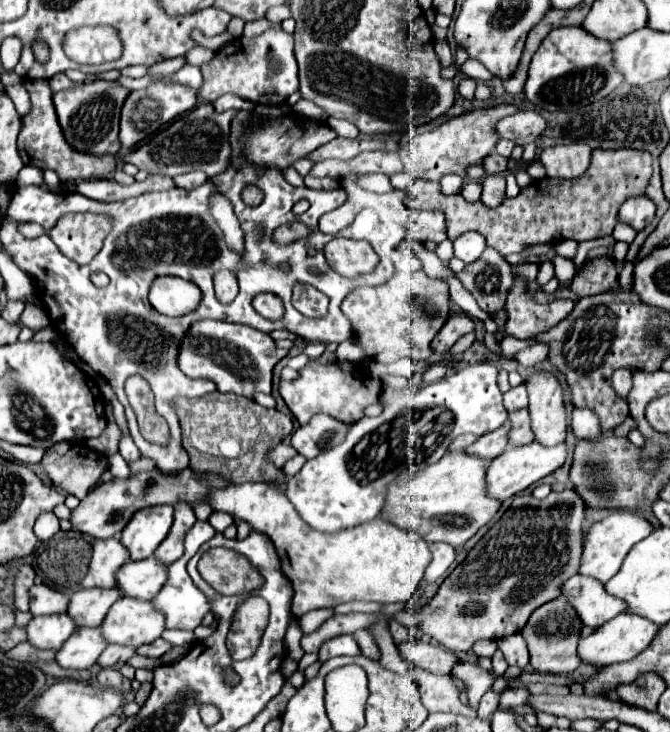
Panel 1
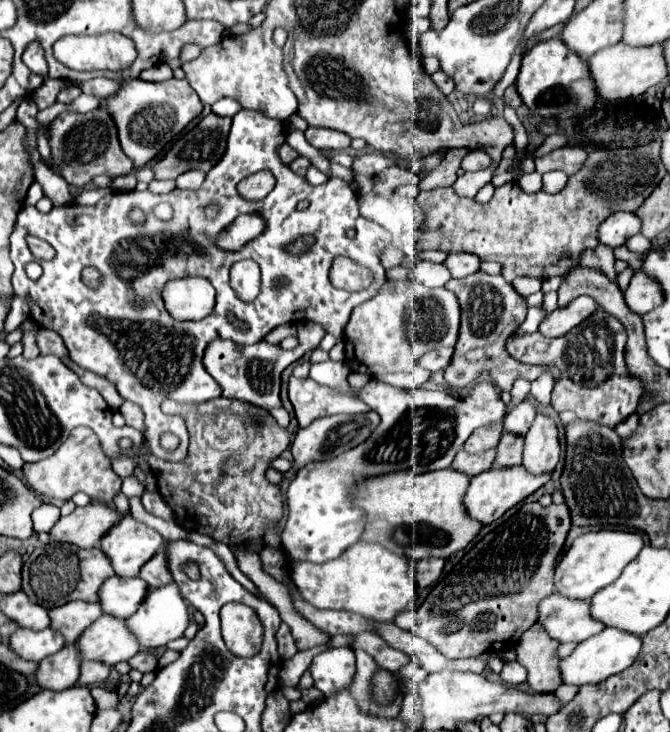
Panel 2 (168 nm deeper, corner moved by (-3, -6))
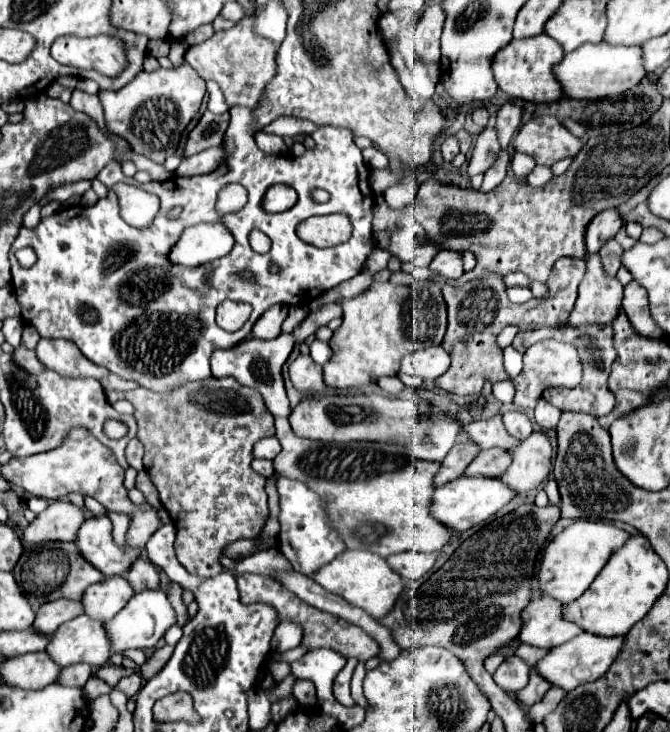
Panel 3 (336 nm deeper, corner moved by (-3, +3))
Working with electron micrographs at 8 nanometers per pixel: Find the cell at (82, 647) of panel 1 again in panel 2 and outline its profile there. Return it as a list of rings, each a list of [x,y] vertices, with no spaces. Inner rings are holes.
[[[65,644],[55,656],[47,656],[47,660],[39,662],[35,682],[47,690],[71,688],[77,684],[81,664],[83,660],[79,660],[75,644]]]

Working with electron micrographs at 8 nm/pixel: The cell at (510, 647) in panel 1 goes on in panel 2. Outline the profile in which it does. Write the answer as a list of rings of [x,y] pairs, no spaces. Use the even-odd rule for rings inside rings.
[[[505,662],[505,666],[503,666],[503,670],[501,670],[499,676],[503,678],[503,682],[507,686],[519,686],[519,684],[525,682],[527,670],[519,662]]]

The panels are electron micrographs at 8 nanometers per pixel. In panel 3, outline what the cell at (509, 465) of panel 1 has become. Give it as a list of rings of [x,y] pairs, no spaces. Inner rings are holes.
[[[459,477],[451,483],[445,483],[435,489],[435,495],[431,497],[431,517],[439,523],[443,523],[453,533],[463,533],[471,529],[473,525],[489,519],[495,515],[501,507],[505,507],[515,497],[515,491],[505,487],[499,479],[489,477]]]

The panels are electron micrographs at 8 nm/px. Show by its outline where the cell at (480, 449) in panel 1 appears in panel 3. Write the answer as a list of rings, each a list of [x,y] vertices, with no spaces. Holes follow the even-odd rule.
[[[457,441],[453,445],[453,449],[449,451],[449,455],[445,457],[445,461],[441,463],[441,469],[435,475],[435,485],[445,485],[445,483],[461,477],[477,453],[479,453],[477,445]]]

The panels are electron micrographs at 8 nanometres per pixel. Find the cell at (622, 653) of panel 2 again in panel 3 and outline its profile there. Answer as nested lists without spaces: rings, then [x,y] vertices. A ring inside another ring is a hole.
[[[579,633],[575,639],[569,639],[567,643],[553,647],[543,659],[539,659],[535,663],[535,671],[553,687],[559,687],[563,691],[573,691],[581,683],[591,683],[603,677],[605,671],[615,661],[615,657],[619,655],[621,645],[623,637],[601,637],[593,633]]]

